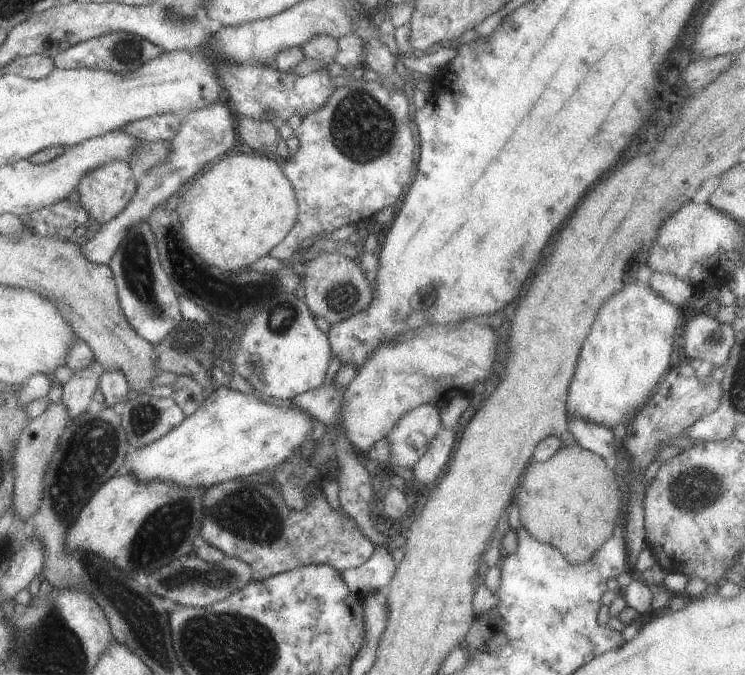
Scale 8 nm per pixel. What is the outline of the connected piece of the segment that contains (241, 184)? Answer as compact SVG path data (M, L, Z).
M251 151L251 154L224 154L185 182L177 195L174 211L179 220L180 236L190 254L221 272L237 273L283 240L293 226L297 206L291 185L272 156Z

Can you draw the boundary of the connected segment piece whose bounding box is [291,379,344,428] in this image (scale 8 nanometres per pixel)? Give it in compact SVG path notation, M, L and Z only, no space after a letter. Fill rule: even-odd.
M333 379L320 384L314 389L295 395L291 402L312 418L317 418L324 428L335 428L339 418L339 404L343 388L337 388Z

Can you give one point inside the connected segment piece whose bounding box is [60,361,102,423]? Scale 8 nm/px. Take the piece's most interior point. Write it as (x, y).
(77, 393)

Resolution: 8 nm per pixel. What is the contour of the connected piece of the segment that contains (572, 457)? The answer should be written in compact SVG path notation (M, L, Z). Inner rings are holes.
M579 445L562 447L543 462L531 462L521 474L514 500L522 528L537 542L553 546L571 564L585 562L611 534L622 512L622 492L617 490L610 462Z

